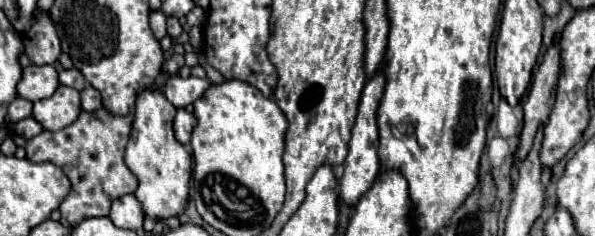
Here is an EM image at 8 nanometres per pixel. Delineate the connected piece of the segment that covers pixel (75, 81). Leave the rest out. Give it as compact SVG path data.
M72 68L72 70L62 70L62 72L60 72L60 84L62 84L62 86L76 88L76 90L82 90L82 88L86 86L84 76L82 76L76 68Z

